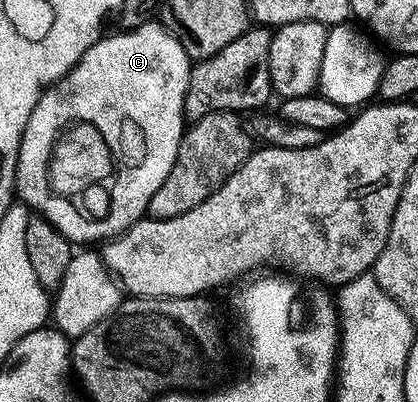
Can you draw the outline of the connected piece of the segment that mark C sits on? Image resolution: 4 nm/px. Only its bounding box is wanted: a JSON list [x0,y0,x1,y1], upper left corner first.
[16,23,190,243]

